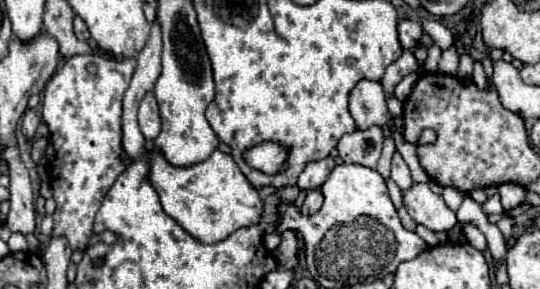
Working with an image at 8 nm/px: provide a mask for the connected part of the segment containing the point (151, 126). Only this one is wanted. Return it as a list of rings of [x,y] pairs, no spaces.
[[[148,92],[144,96],[144,100],[140,102],[140,110],[138,110],[138,124],[140,124],[140,130],[144,134],[144,138],[148,140],[154,140],[158,134],[160,134],[160,112],[158,112],[158,102],[154,98],[152,92]]]

